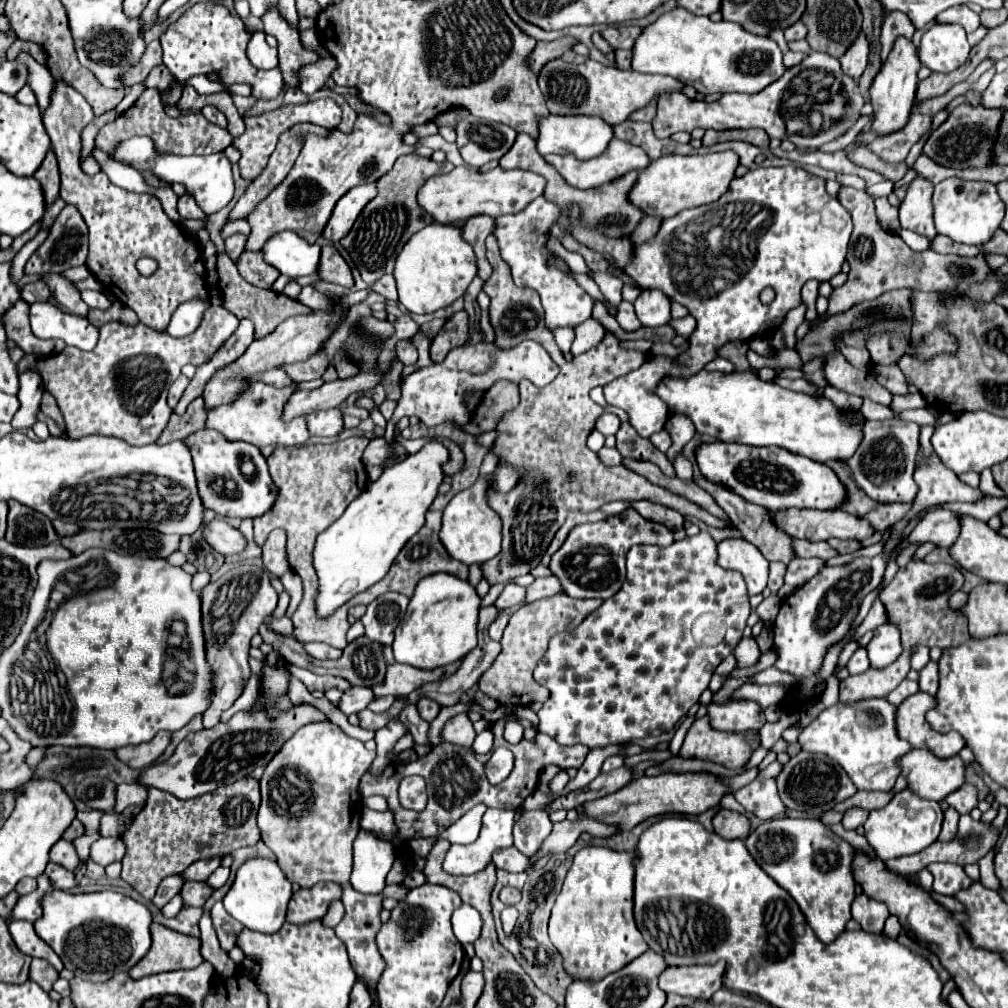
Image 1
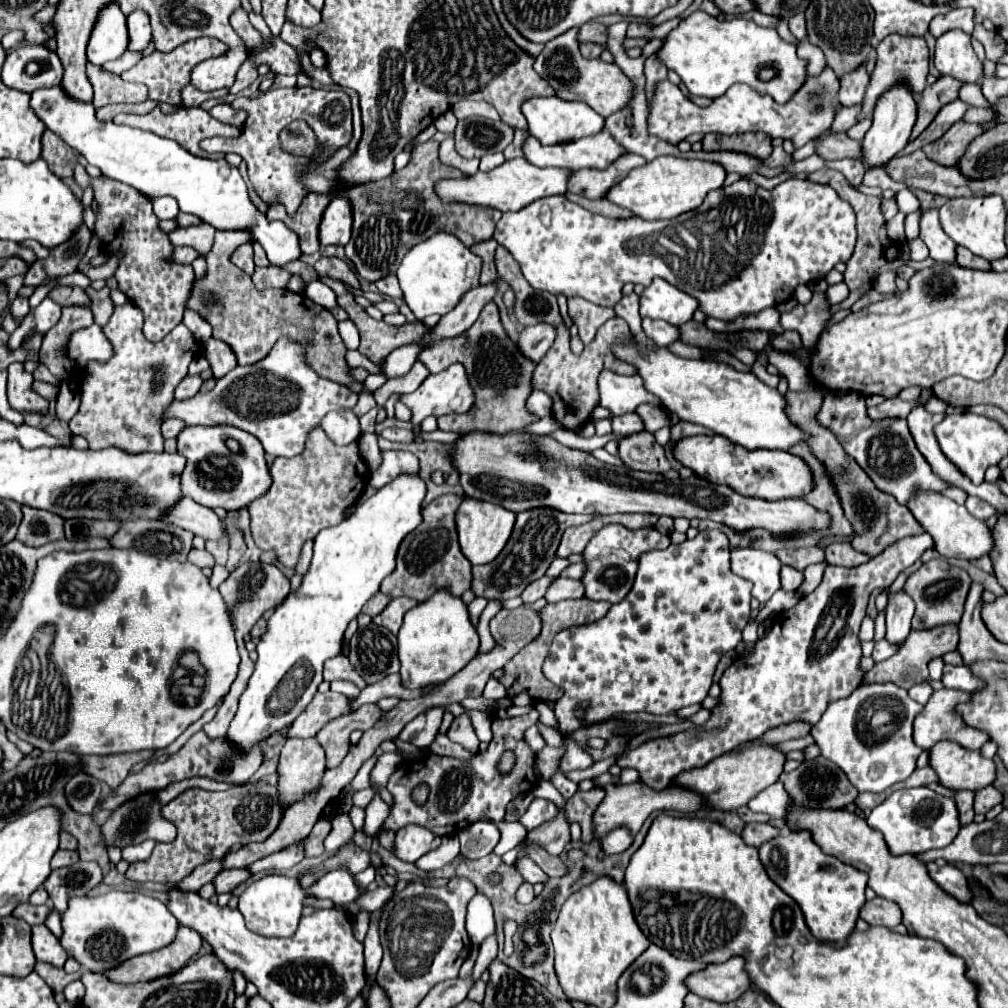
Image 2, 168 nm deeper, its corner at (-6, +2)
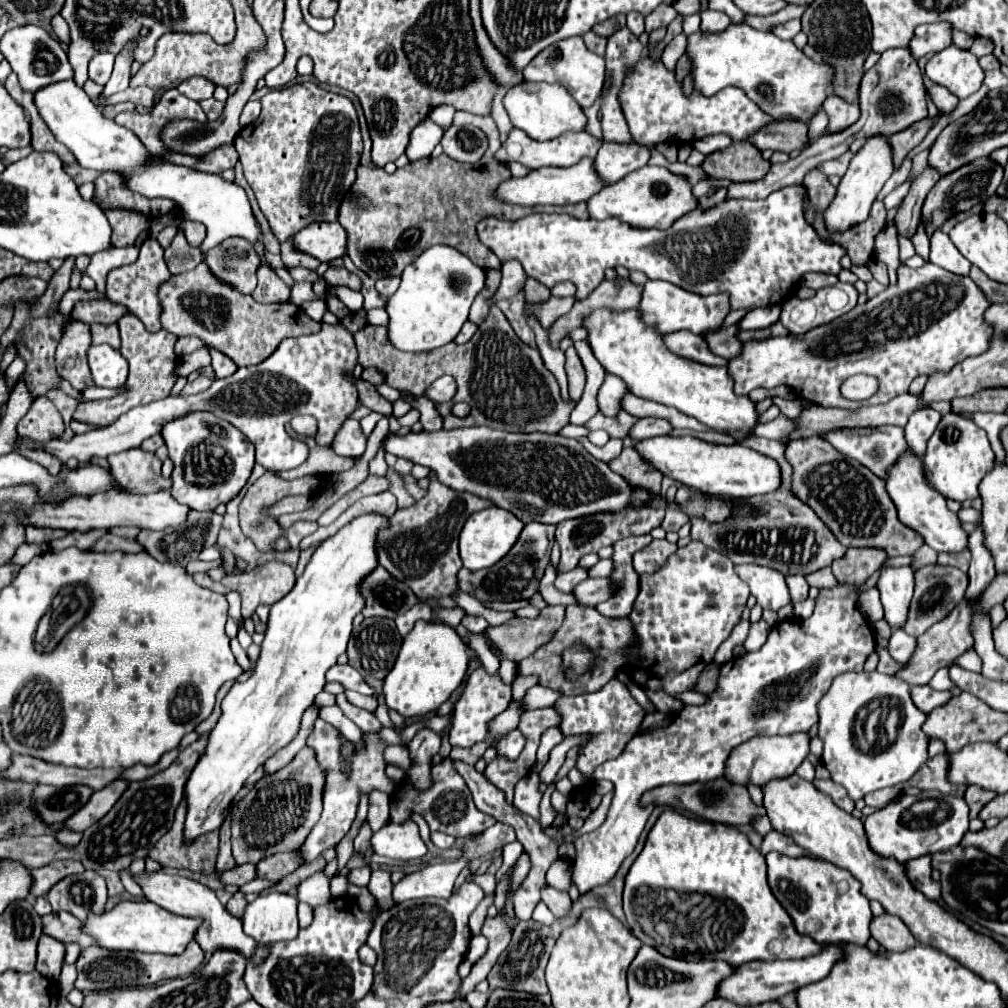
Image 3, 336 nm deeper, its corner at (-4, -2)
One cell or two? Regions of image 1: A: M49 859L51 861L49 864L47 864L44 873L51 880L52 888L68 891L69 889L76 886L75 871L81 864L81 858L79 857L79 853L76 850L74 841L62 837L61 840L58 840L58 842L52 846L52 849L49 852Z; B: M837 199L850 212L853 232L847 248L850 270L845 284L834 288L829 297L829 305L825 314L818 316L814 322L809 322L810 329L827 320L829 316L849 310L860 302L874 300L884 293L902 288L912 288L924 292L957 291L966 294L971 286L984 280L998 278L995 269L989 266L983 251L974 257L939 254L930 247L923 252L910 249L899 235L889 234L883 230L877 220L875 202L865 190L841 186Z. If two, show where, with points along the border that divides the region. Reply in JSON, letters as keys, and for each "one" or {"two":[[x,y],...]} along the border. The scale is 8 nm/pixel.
{"A":{"two":[[50,861],[60,863],[74,873]]},"B":"one"}

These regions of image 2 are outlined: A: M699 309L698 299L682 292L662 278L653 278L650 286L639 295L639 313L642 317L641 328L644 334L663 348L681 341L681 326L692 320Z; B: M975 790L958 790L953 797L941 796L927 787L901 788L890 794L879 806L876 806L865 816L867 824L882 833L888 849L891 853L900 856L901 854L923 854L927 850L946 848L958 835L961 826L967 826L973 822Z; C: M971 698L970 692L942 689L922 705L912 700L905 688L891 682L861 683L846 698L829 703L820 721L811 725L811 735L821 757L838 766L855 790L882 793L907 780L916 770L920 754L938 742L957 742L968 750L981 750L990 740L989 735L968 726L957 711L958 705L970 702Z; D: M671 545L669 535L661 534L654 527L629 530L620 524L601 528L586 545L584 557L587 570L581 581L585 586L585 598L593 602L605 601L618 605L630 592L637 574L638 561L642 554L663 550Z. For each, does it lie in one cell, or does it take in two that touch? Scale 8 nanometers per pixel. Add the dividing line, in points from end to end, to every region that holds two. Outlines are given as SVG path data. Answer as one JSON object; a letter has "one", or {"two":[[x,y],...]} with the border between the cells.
{"A":{"two":[[642,319],[644,317],[662,319],[680,327]]},"B":{"two":[[953,796],[957,811],[961,825]]},"C":{"two":[[923,705],[921,712],[912,722],[912,739],[922,751]]},"D":"one"}

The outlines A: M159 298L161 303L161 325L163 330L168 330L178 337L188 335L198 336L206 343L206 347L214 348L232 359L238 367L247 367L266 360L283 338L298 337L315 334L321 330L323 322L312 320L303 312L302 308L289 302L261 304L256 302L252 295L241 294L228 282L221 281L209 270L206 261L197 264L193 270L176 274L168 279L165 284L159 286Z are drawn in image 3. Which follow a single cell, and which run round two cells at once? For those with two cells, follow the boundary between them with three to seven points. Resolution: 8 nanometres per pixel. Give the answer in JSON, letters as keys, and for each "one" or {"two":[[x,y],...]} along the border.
{"A":"one"}

